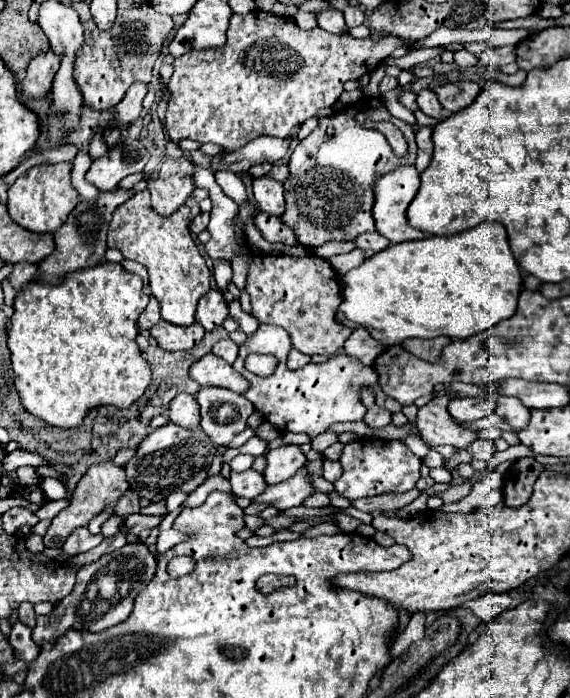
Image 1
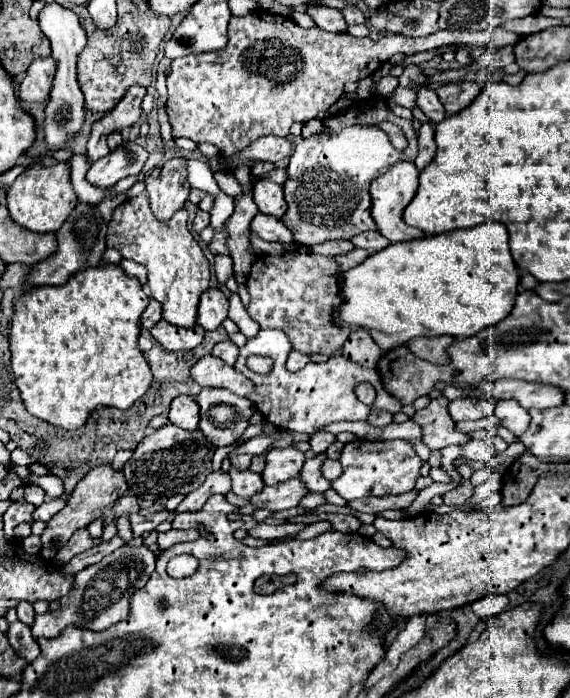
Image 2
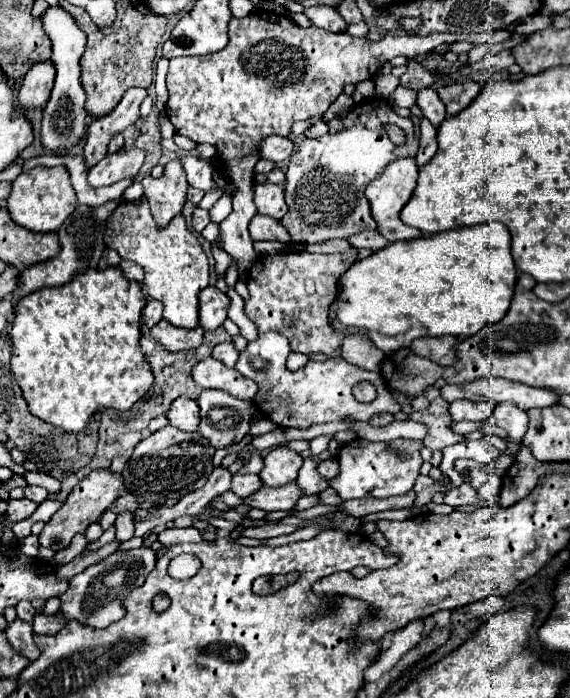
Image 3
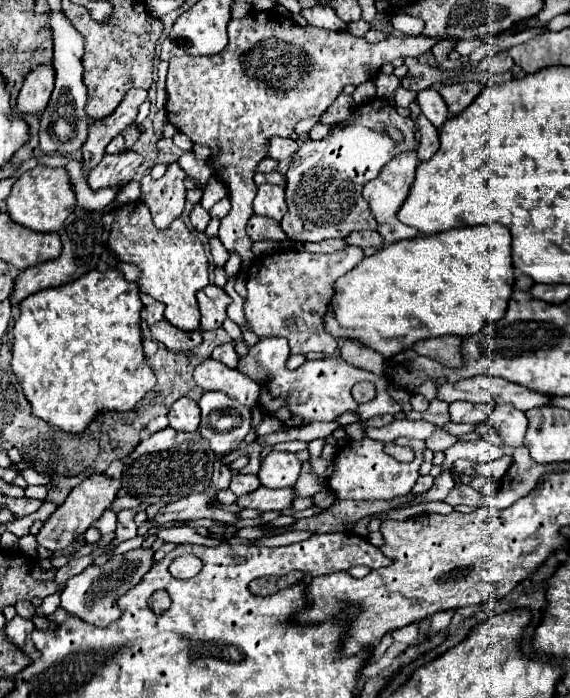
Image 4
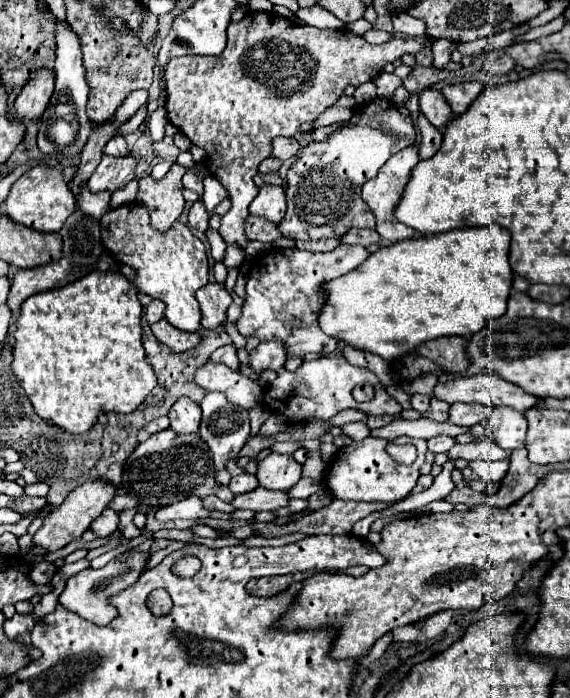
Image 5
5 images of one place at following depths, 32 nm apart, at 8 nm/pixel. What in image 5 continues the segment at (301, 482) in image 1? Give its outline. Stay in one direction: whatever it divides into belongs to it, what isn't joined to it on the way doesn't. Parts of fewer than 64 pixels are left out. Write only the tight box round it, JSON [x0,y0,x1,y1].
[232,486,290,512]

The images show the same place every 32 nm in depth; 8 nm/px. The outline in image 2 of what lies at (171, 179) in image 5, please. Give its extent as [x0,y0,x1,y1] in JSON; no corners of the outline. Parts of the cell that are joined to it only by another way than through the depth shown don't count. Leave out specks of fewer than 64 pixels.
[144,158,192,220]

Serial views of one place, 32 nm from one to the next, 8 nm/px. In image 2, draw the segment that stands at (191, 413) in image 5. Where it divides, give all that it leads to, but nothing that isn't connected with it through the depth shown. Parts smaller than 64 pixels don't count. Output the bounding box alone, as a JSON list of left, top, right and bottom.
[168,394,200,430]

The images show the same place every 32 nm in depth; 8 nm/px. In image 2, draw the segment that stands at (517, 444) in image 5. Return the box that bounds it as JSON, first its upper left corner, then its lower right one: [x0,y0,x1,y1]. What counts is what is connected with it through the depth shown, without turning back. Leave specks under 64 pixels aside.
[496,400,530,436]

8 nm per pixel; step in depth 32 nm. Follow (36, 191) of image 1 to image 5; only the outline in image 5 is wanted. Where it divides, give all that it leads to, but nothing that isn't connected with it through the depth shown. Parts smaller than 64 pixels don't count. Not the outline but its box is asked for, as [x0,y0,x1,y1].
[6,164,76,232]

